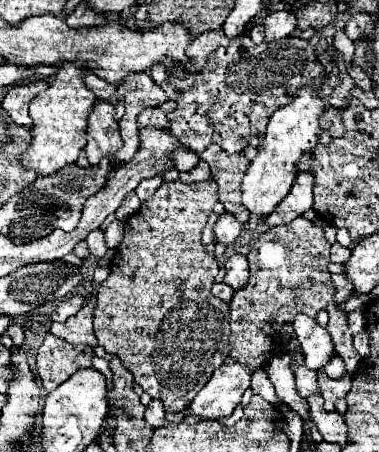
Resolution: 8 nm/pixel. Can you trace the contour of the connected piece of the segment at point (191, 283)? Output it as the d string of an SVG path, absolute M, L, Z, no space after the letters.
M208 179L202 183L182 183L182 181L164 181L158 191L148 199L142 201L140 209L126 221L124 227L124 241L120 243L120 247L116 249L116 255L110 263L110 277L100 283L98 287L98 307L94 311L94 333L98 339L98 345L104 347L106 353L114 353L120 357L120 361L128 367L128 371L134 375L134 381L150 395L156 397L164 403L164 409L168 413L180 413L184 411L192 399L196 397L196 393L200 391L202 385L208 383L210 375L216 371L216 367L220 367L224 363L224 359L228 357L228 335L230 335L230 309L224 301L220 301L218 297L212 295L210 285L214 283L214 277L218 273L218 263L206 253L206 247L202 245L200 237L202 231L206 227L206 221L212 213L212 207L218 203L218 185L216 181Z

